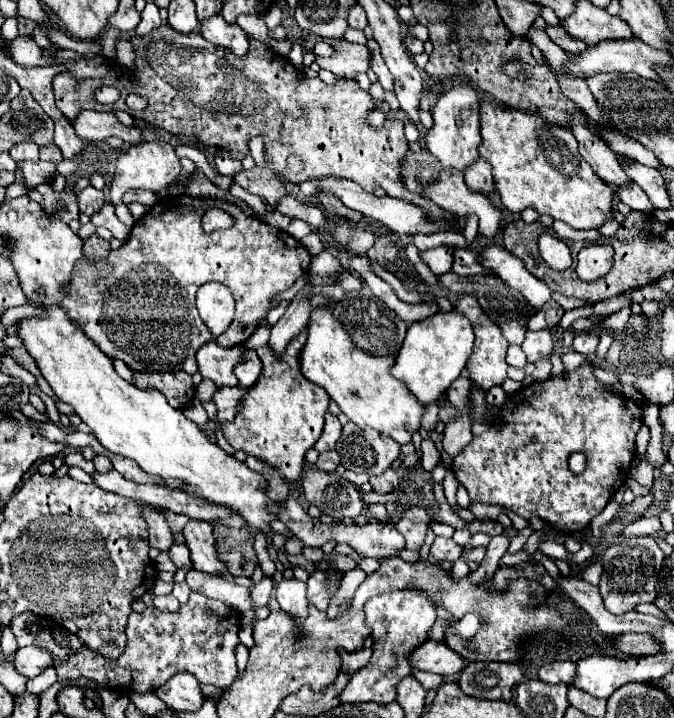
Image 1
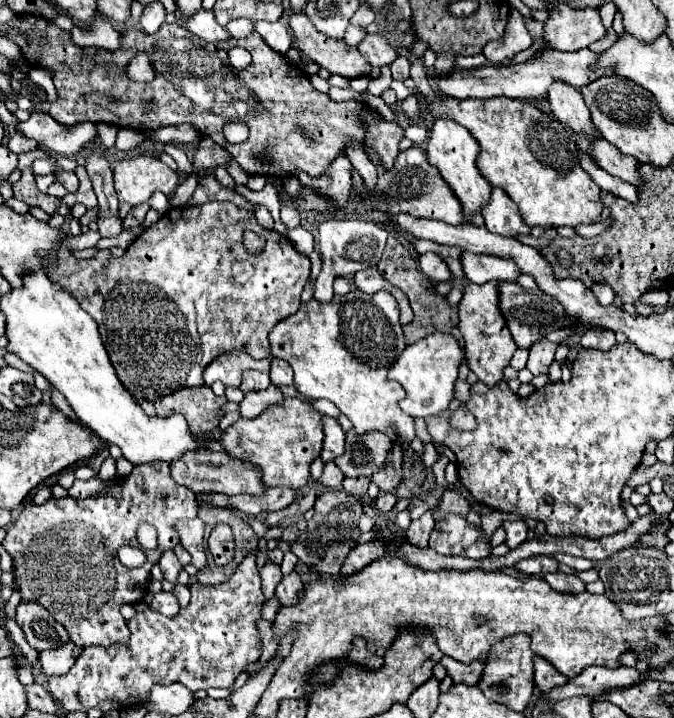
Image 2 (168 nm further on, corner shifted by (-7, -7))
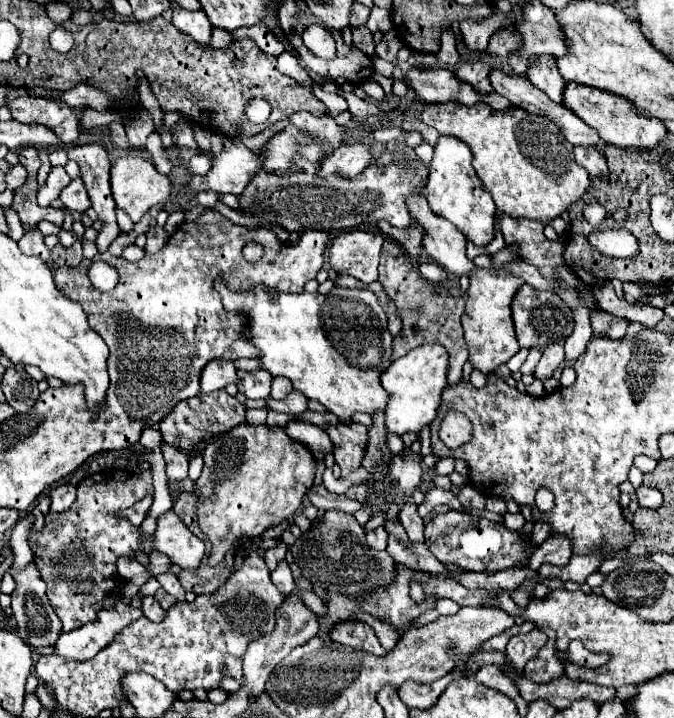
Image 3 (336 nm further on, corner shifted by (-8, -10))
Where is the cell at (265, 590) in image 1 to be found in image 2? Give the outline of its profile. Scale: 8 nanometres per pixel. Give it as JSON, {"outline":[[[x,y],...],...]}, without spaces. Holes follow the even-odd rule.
{"outline":[[[268,562],[262,570],[260,570],[260,576],[262,576],[262,594],[266,600],[272,600],[276,596],[276,586],[278,586],[278,580],[282,580],[282,572],[280,572],[280,566]]]}

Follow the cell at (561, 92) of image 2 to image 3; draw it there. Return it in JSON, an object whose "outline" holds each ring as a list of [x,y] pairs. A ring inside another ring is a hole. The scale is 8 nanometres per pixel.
{"outline":[[[535,55],[531,59],[531,67],[527,69],[527,79],[537,85],[541,91],[549,95],[551,101],[561,103],[563,101],[563,89],[565,89],[565,79],[559,75],[555,61],[547,59],[547,55]]]}

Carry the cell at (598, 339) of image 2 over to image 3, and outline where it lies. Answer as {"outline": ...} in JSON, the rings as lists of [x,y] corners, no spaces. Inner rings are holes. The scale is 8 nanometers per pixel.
{"outline":[[[591,315],[591,327],[595,335],[605,335],[611,339],[621,339],[627,333],[627,327],[631,325],[631,321],[623,319],[623,317],[615,317],[615,315]]]}

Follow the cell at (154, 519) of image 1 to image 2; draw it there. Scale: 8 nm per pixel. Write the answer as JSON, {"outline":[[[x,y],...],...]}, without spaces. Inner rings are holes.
{"outline":[[[166,550],[162,556],[160,556],[160,562],[158,562],[162,574],[166,580],[170,582],[176,582],[176,576],[178,572],[182,570],[182,566],[178,564],[178,558],[174,558],[174,550]]]}

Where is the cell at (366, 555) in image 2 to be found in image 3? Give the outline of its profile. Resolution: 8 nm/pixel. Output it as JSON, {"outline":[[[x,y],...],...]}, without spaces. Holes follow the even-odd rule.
{"outline":[[[383,525],[373,529],[373,531],[367,531],[367,543],[377,551],[383,551],[387,547],[387,537],[389,535],[387,535],[387,529]]]}

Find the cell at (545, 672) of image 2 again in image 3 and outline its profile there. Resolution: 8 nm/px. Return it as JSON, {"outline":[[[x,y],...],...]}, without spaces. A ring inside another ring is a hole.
{"outline":[[[539,627],[539,629],[546,633],[547,645],[539,651],[539,655],[535,659],[531,659],[531,663],[527,663],[527,667],[523,671],[525,671],[525,677],[535,683],[549,683],[563,675],[563,667],[557,659],[557,651],[555,651],[556,634],[550,628]]]}

